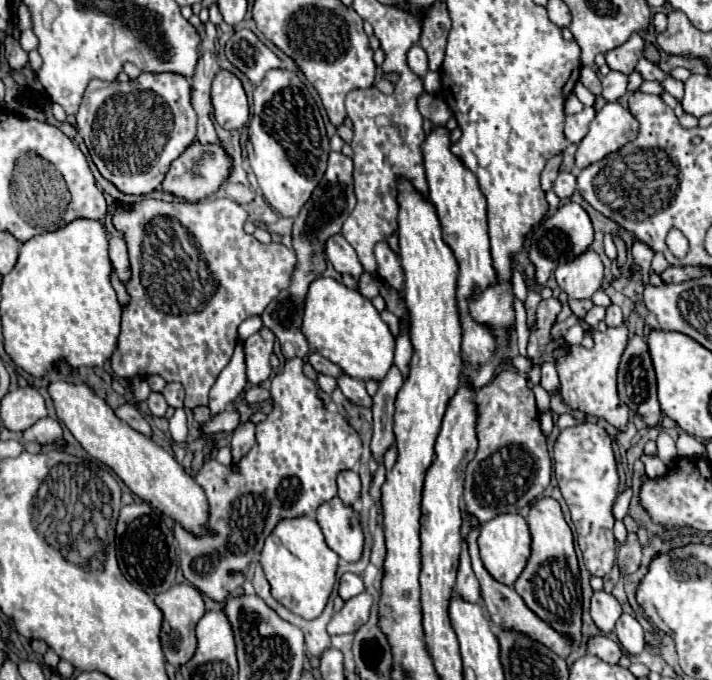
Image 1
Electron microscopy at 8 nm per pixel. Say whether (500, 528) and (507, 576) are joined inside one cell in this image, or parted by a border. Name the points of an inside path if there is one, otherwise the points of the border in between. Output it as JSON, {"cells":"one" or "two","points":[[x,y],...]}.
{"cells":"one","points":[[508,575]]}

